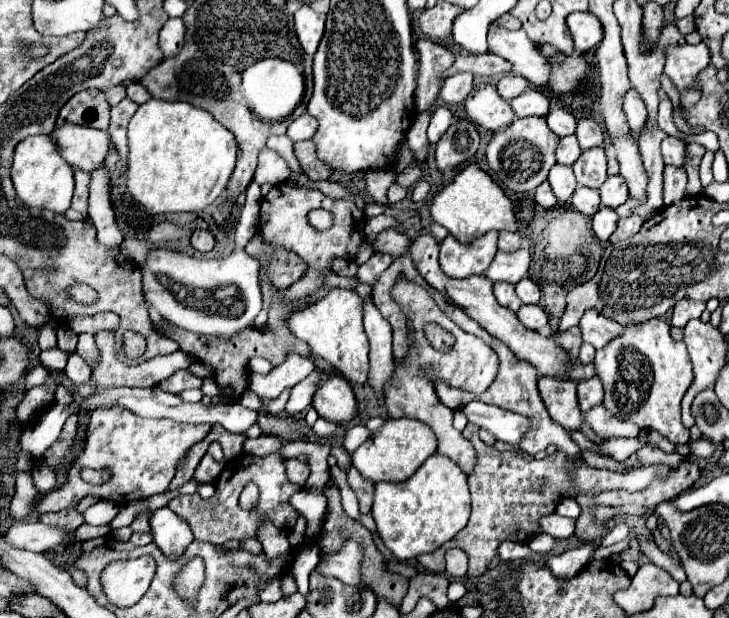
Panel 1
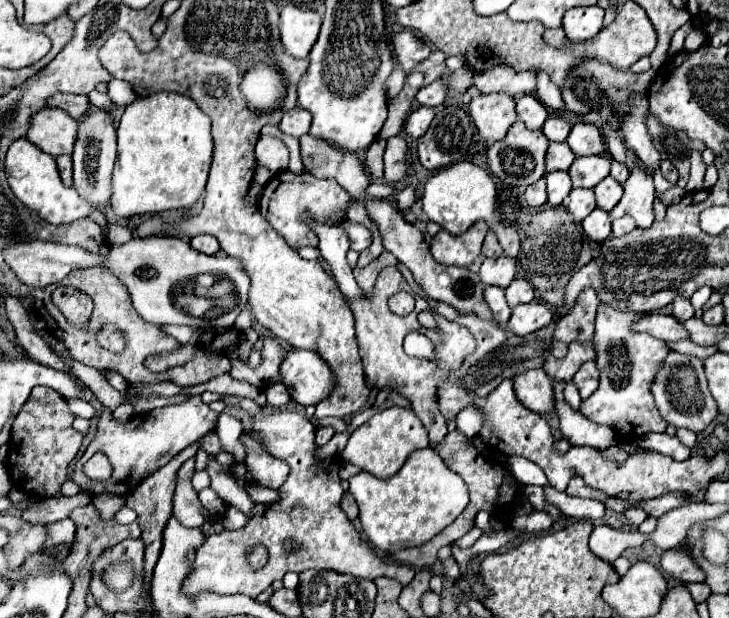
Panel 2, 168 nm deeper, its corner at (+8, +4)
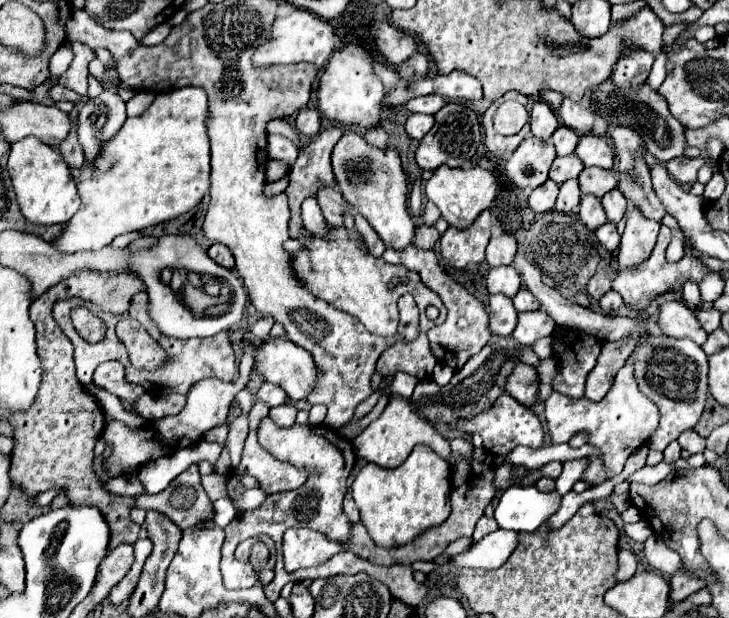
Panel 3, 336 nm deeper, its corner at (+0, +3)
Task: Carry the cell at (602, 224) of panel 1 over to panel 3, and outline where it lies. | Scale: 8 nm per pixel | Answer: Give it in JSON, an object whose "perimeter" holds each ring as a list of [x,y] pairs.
{"perimeter":[[[605,222],[605,224],[603,224],[595,234],[597,234],[597,238],[599,238],[601,246],[603,246],[607,252],[615,252],[615,250],[619,248],[619,240],[621,240],[621,236],[617,234],[615,224]]]}

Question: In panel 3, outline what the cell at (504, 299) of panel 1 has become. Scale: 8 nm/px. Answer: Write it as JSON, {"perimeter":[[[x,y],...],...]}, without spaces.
{"perimeter":[[[493,294],[489,302],[489,328],[493,336],[511,336],[517,326],[517,310],[511,298]]]}

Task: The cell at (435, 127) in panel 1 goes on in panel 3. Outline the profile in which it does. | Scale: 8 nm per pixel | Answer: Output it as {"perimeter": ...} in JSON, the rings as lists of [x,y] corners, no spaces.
{"perimeter":[[[411,114],[405,122],[407,134],[415,140],[421,140],[425,136],[425,132],[431,130],[431,126],[433,126],[433,116],[429,116],[429,114]]]}

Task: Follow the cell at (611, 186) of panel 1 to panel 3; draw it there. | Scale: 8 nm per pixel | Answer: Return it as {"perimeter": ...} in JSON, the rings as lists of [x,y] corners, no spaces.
{"perimeter":[[[617,188],[611,190],[611,192],[607,192],[607,194],[601,198],[601,202],[603,202],[603,208],[605,208],[605,214],[607,214],[607,220],[609,220],[609,222],[617,224],[617,222],[625,216],[627,200],[625,200],[625,196],[623,196]]]}

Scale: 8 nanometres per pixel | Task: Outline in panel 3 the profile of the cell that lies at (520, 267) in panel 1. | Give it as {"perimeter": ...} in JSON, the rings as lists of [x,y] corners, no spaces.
{"perimeter":[[[513,266],[493,268],[487,276],[487,290],[489,294],[505,294],[507,298],[513,298],[521,290],[521,276]]]}

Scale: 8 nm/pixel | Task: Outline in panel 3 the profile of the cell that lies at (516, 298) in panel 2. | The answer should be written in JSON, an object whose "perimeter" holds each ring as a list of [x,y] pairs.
{"perimeter":[[[521,288],[517,292],[517,296],[513,298],[513,304],[517,308],[517,312],[531,312],[531,310],[539,310],[539,300],[535,300],[535,296],[527,290],[527,288]]]}

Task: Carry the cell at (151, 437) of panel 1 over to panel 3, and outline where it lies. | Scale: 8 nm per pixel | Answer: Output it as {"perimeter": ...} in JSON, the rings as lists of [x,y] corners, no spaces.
{"perimeter":[[[251,344],[244,349],[239,363],[237,382],[221,382],[221,380],[215,380],[215,378],[207,378],[207,380],[197,382],[187,394],[185,408],[177,416],[169,416],[169,418],[163,418],[163,420],[151,422],[141,430],[129,430],[125,424],[109,422],[105,426],[105,432],[103,432],[105,442],[113,444],[113,454],[105,460],[105,466],[109,470],[109,474],[111,476],[121,476],[127,468],[137,468],[137,466],[153,460],[157,454],[171,454],[175,448],[191,446],[213,426],[225,424],[227,422],[227,412],[229,412],[229,406],[231,406],[235,394],[239,390],[243,390],[249,382],[251,366],[254,364],[254,350],[254,346],[251,346]]]}

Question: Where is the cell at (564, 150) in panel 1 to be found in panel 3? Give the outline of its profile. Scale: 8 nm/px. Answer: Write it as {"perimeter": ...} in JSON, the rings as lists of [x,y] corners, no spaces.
{"perimeter":[[[569,154],[569,156],[561,156],[561,158],[555,158],[551,170],[549,170],[549,178],[557,184],[563,184],[565,180],[571,180],[571,178],[577,178],[583,170],[583,164],[579,164],[579,158],[575,154]]]}

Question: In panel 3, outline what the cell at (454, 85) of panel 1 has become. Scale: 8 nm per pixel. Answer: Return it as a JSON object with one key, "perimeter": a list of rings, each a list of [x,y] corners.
{"perimeter":[[[419,96],[419,98],[411,98],[405,108],[409,112],[421,112],[421,114],[437,114],[441,108],[443,108],[445,100],[441,96]]]}

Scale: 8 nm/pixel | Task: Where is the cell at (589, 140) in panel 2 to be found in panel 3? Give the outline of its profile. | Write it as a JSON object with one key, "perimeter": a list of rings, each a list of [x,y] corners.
{"perimeter":[[[595,134],[581,136],[575,154],[585,166],[597,166],[605,170],[613,168],[613,148],[601,136]]]}

